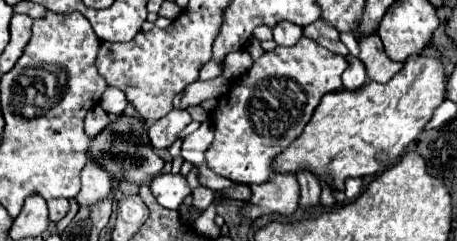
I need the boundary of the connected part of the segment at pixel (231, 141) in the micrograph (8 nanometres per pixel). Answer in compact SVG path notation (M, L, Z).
M302 35L300 41L292 47L276 47L264 53L258 61L254 61L254 65L242 77L230 81L230 89L218 99L218 105L210 113L210 123L214 127L214 141L206 151L208 167L234 183L244 183L244 185L266 183L272 175L270 165L274 157L302 133L306 121L310 121L320 99L326 93L344 89L342 73L346 71L346 67L348 63L342 55L336 55L320 47L306 35Z

